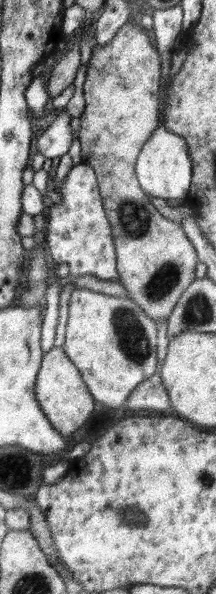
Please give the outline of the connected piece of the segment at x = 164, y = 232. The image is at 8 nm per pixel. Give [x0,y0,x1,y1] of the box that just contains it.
[76,21,200,322]

